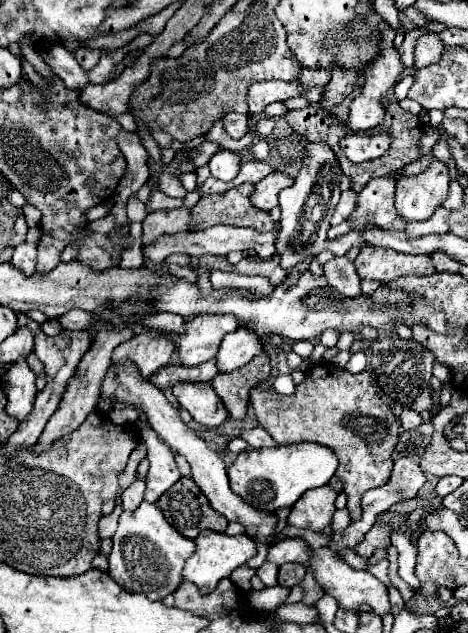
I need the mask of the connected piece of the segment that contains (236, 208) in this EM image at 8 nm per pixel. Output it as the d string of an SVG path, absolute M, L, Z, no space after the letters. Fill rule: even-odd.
M240 184L222 194L202 196L198 204L192 208L192 230L206 230L218 224L230 226L250 226L260 232L268 232L274 228L274 222L268 212L258 210L250 202L250 194L254 192L254 184Z

